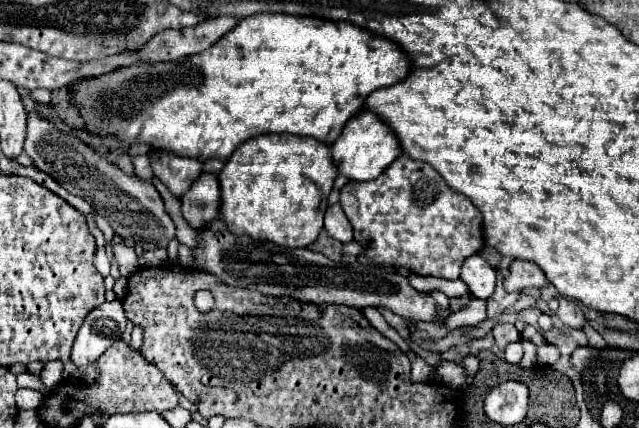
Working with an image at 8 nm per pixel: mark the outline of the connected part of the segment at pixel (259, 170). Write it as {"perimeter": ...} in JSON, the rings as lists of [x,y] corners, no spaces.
{"perimeter":[[[256,135],[234,151],[220,171],[222,213],[220,219],[240,235],[266,239],[284,247],[308,247],[316,241],[324,213],[328,209],[328,195],[332,191],[338,169],[332,161],[330,147],[318,139],[298,139],[296,135]]]}

